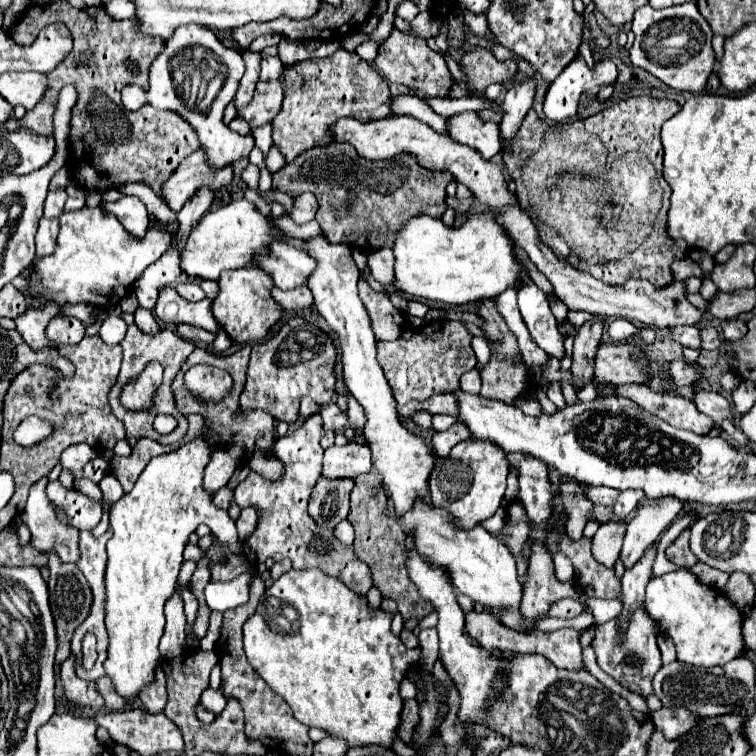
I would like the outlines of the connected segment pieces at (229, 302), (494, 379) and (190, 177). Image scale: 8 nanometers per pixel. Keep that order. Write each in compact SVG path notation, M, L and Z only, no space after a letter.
M249 266L241 270L229 270L221 274L219 280L219 294L213 300L213 316L219 326L231 336L233 342L249 344L249 342L263 342L267 340L271 328L283 318L285 310L279 302L273 300L271 290L275 288L273 278L261 270L259 266Z
M489 298L489 300L483 300L479 310L477 310L483 318L485 318L485 334L493 340L501 340L501 348L499 352L491 352L491 360L489 364L481 370L481 378L483 378L483 388L481 388L481 396L485 398L493 398L493 400L501 400L505 404L511 404L513 398L521 396L525 386L527 386L527 380L529 380L529 370L525 364L521 364L521 358L517 356L519 354L519 348L517 348L517 340L513 336L513 332L507 328L503 316L495 310L495 298Z
M199 148L189 158L185 158L177 172L165 182L163 196L167 198L167 206L173 212L179 212L185 206L185 200L189 200L189 196L193 196L197 188L205 188L205 184L209 184L209 188L217 192L231 182L233 166L227 164L225 168L217 168L217 172L213 172L213 168L209 168L209 162L205 160L205 152L201 152Z

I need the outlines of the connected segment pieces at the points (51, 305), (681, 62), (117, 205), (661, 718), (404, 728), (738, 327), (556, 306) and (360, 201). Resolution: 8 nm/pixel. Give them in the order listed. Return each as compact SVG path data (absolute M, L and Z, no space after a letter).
M45 302L41 308L33 308L29 306L21 316L17 316L15 324L17 330L21 332L23 340L33 348L33 350L41 350L45 346L49 346L51 342L45 336L45 326L47 322L59 312L59 304L55 302Z
M685 2L661 10L651 8L649 4L641 6L633 18L633 32L635 42L629 50L633 66L647 70L675 90L701 92L705 88L715 64L715 52L711 46L713 30L709 24L705 24L701 12L697 12L695 2Z
M123 196L117 202L103 204L103 208L109 210L133 238L145 238L145 232L149 228L149 216L145 204L137 196Z
M661 708L657 712L653 712L653 724L657 730L661 730L665 734L665 738L673 740L677 738L681 732L687 732L697 716L693 716L689 710L685 708Z
M405 700L403 702L403 710L401 710L401 722L397 726L397 736L405 742L405 744L411 744L411 732L413 728L417 726L419 722L419 706L417 706L417 700Z
M723 322L723 336L727 340L735 340L735 338L743 338L747 332L747 324L745 322Z
M549 296L549 302L557 323L561 323L566 318L568 312L567 306L561 301L555 300L552 296Z
M331 142L327 146L317 146L301 152L297 160L277 170L273 174L273 190L291 196L301 196L303 192L315 194L319 202L319 226L323 228L329 242L343 242L359 250L375 250L375 248L393 248L393 240L397 238L401 224L405 224L405 220L411 220L413 216L429 214L433 218L441 218L441 214L447 210L445 188L451 180L453 180L451 172L421 168L415 156L401 154L383 162L373 162L365 160L363 156L357 156L357 150L351 144Z

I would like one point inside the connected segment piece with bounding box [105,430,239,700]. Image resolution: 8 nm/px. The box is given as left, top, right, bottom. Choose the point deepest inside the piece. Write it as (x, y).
(151, 525)

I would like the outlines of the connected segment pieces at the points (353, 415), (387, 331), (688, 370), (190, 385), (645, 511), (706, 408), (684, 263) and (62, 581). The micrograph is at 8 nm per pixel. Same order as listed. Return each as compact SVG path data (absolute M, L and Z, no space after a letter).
M345 394L345 398L347 398L347 412L349 412L349 424L351 426L359 426L359 428L363 428L363 424L365 424L365 416L363 416L363 408L361 408L361 404L353 398L353 394Z
M359 278L359 296L369 310L371 324L377 341L397 340L405 326L407 320L403 320L403 312L397 310L387 296L377 294L375 290L369 288L365 278Z
M673 360L673 362L669 362L667 374L669 374L671 382L673 382L677 388L681 388L681 386L689 386L689 384L695 384L695 382L701 380L699 372L697 372L691 364L681 362L681 360Z
M191 366L185 372L185 388L201 402L219 402L229 394L233 378L213 366Z
M645 496L639 500L621 548L625 568L631 568L643 556L643 550L661 538L665 528L679 516L681 510L683 502L675 496L665 496L661 500L649 500Z
M699 390L695 394L695 406L699 412L707 414L711 420L715 420L715 424L721 424L721 420L735 420L733 408L729 406L729 400L717 392L707 392L707 390Z
M689 256L680 260L675 259L671 265L671 270L675 280L687 280L691 276L699 276L699 278L705 276L701 272L701 268L697 266L697 262L693 262Z
M49 552L49 596L51 596L51 612L55 618L55 628L57 628L57 656L55 662L61 664L63 660L67 660L71 656L69 650L69 642L73 636L73 630L87 618L89 606L91 606L91 588L85 580L85 576L81 574L81 570L75 564L65 564L61 562L61 558L57 556L57 552Z

